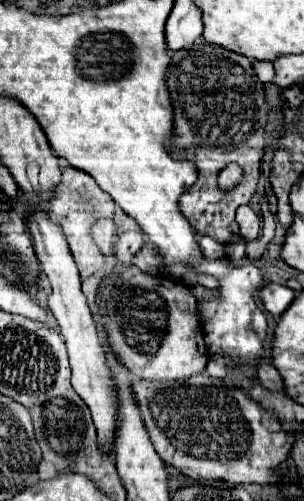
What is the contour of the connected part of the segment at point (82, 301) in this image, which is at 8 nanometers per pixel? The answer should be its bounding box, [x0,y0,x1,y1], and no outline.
[27,210,115,450]

